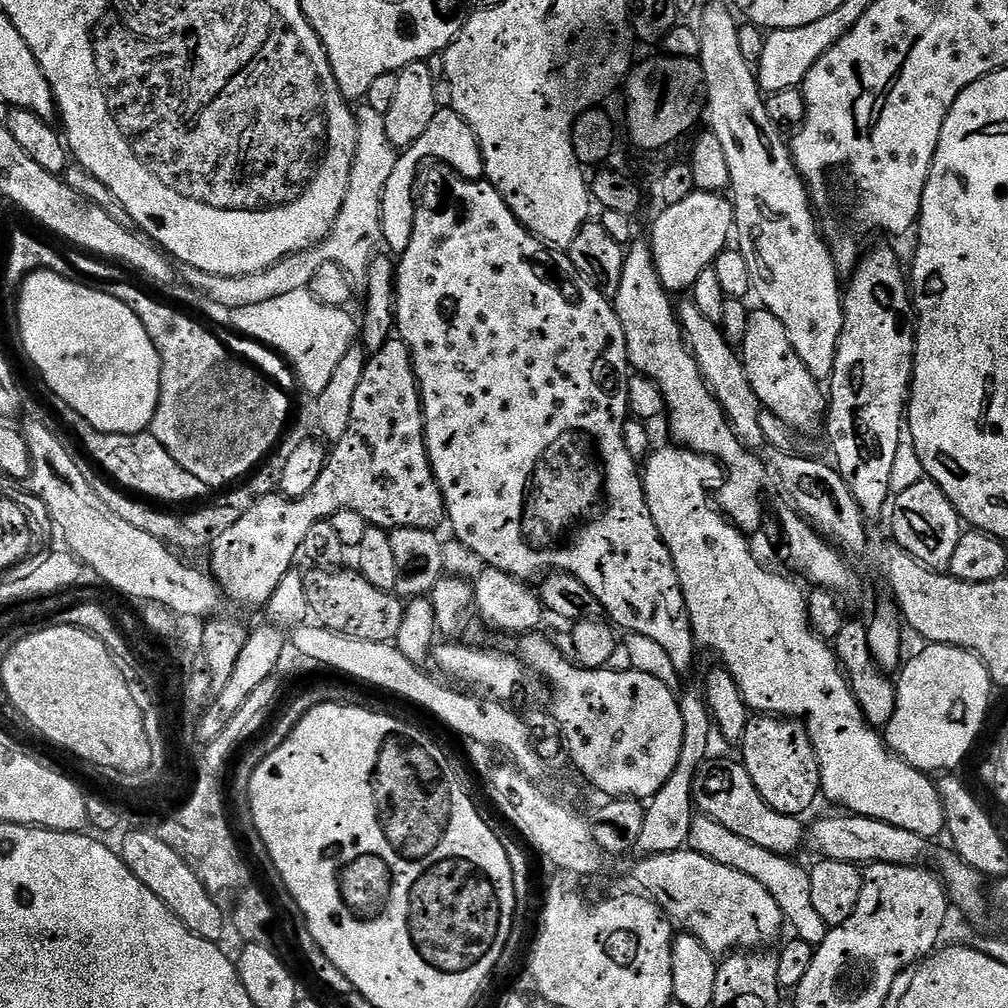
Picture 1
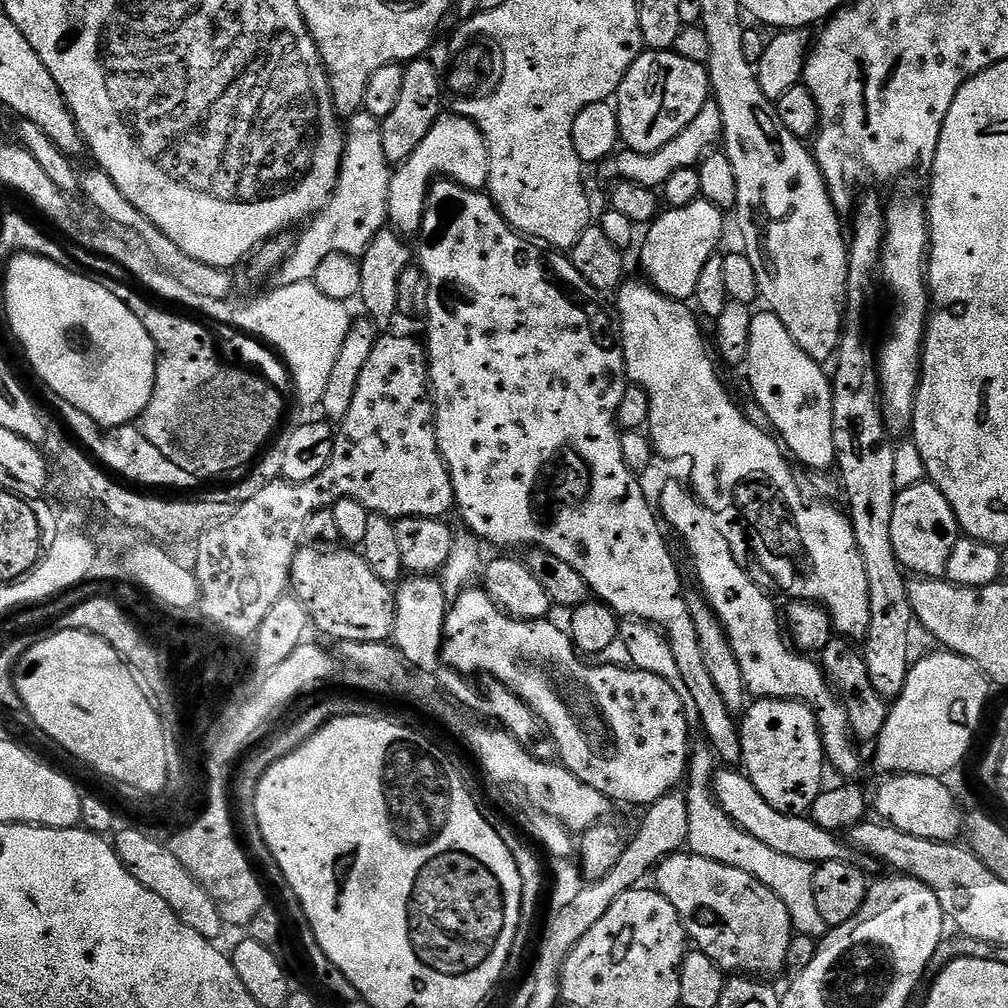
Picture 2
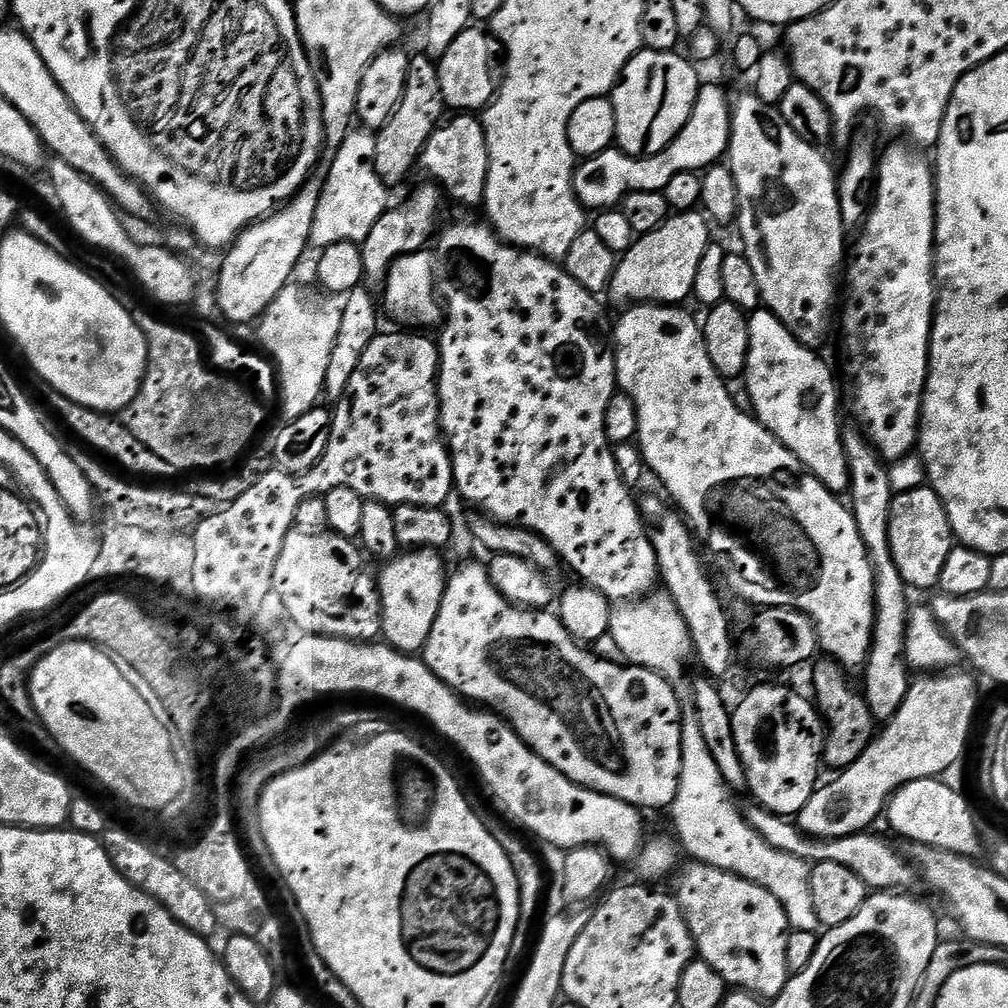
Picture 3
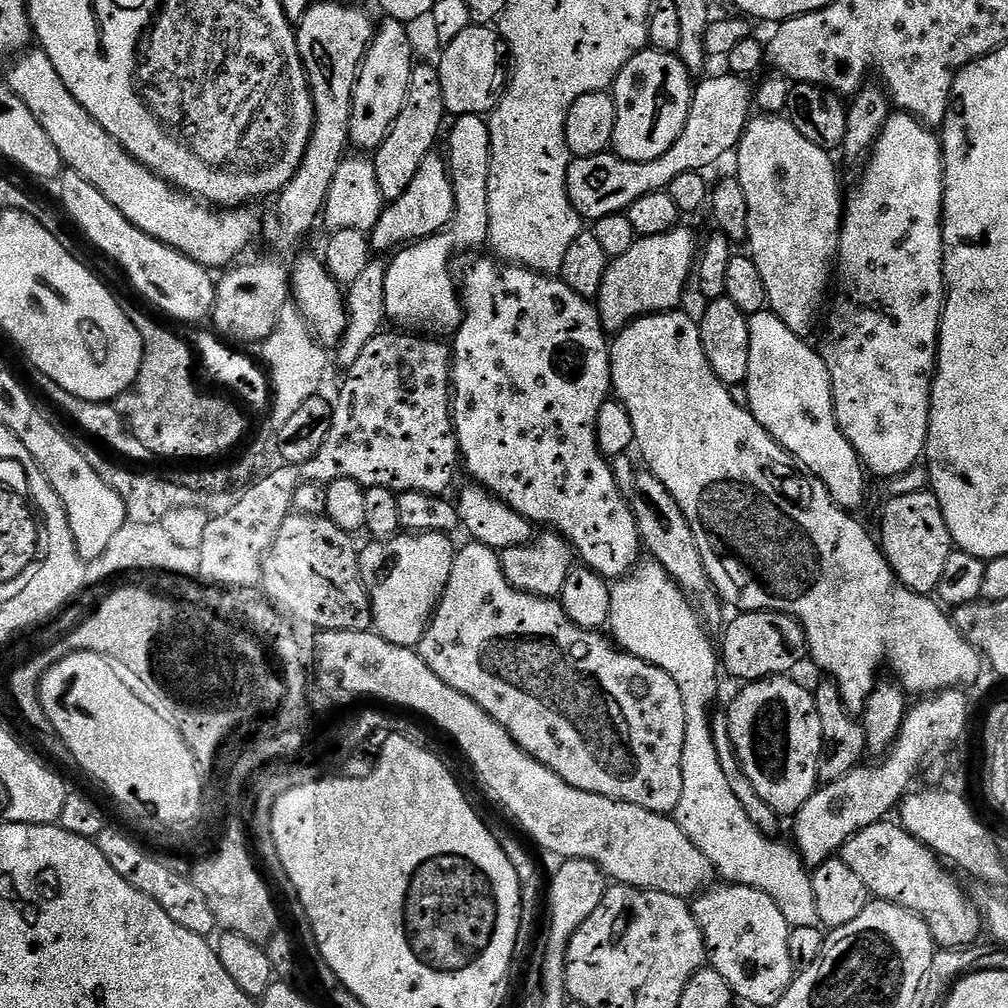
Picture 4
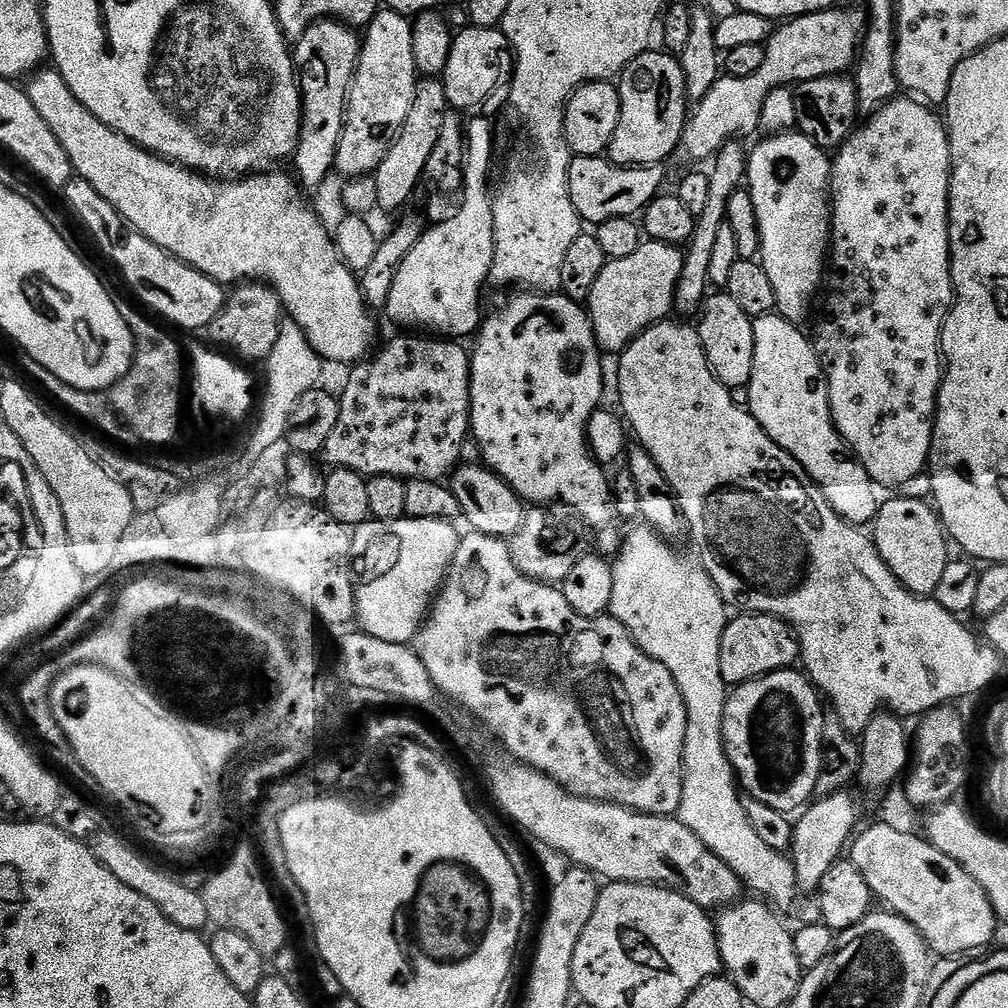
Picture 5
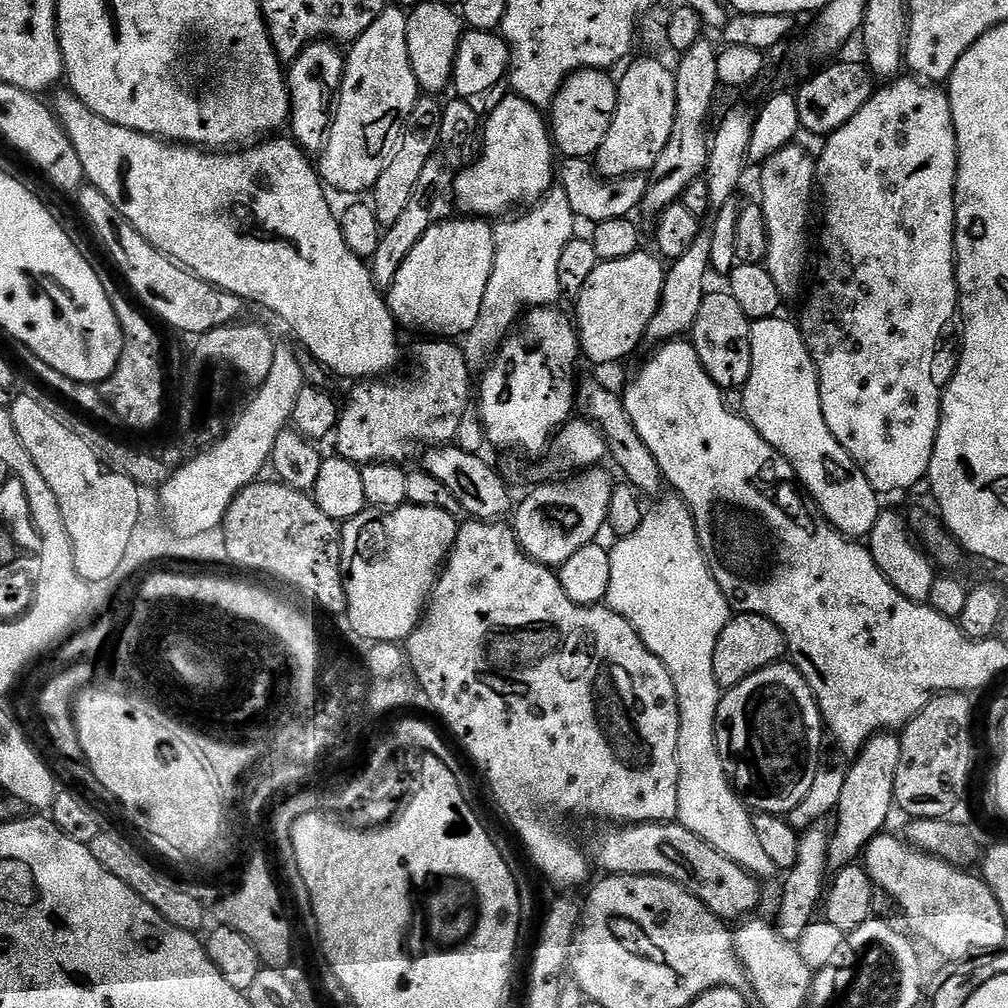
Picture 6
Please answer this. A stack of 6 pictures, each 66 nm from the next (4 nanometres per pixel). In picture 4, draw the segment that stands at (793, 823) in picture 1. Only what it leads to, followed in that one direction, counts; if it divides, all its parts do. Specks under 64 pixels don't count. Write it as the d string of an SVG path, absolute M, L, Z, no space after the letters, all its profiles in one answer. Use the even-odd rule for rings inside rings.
M888 823L871 824L858 834L851 836L840 849L839 859L844 860L846 866L850 866L850 870L854 870L854 874L858 874L858 878L862 878L862 882L875 899L897 904L921 916L926 922L933 940L941 949L965 949L975 945L977 943L976 935L982 932L981 909L977 905L976 908L972 905L972 900L964 893L963 886L947 872L949 869L942 863L941 857L931 852L921 840L911 836L899 823Z

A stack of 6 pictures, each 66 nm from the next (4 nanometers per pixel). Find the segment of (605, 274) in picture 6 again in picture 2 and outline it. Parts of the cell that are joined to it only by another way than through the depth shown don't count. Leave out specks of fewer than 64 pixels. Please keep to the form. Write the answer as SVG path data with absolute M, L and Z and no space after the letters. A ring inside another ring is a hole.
M703 198L690 206L668 208L652 221L648 237L639 245L640 264L644 267L647 283L672 300L688 302L695 297L698 278L710 258L717 255L720 239L724 236L725 213Z

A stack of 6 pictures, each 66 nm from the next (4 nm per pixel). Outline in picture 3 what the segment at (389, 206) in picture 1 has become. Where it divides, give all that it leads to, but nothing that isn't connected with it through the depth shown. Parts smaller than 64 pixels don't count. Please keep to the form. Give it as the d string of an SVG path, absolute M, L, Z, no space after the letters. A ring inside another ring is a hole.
M458 114L443 123L430 137L421 156L421 167L426 168L431 176L447 194L447 197L462 202L466 206L479 207L484 200L486 182L489 178L489 151L486 149L486 138L483 123L472 114Z

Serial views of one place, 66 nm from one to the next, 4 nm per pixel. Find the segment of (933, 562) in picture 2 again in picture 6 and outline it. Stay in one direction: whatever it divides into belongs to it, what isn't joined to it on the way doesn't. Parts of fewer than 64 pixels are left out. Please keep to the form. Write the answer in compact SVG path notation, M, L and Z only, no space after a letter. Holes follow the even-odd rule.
M881 511L880 517L874 522L874 530L866 537L866 547L878 570L882 570L886 582L890 582L890 586L894 586L898 594L919 604L928 601L938 575L938 569L935 568L937 565L914 535L913 525L912 528L908 525L908 520L902 513Z

